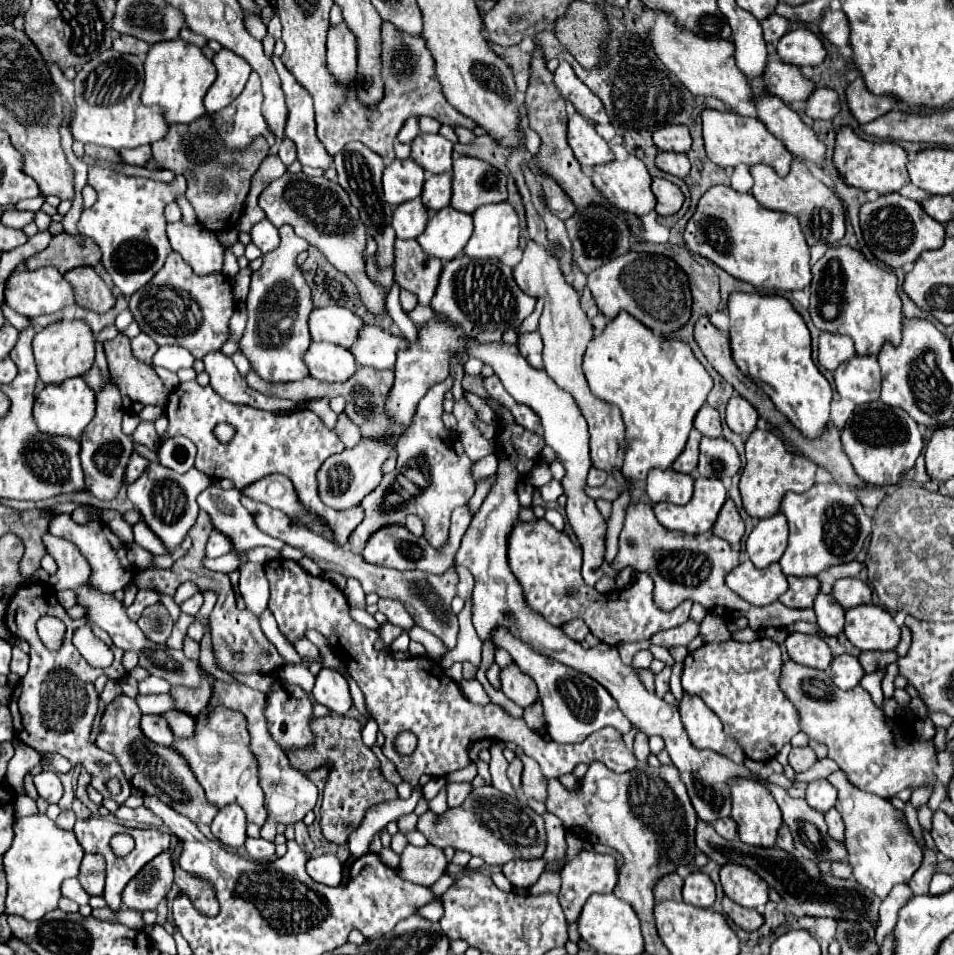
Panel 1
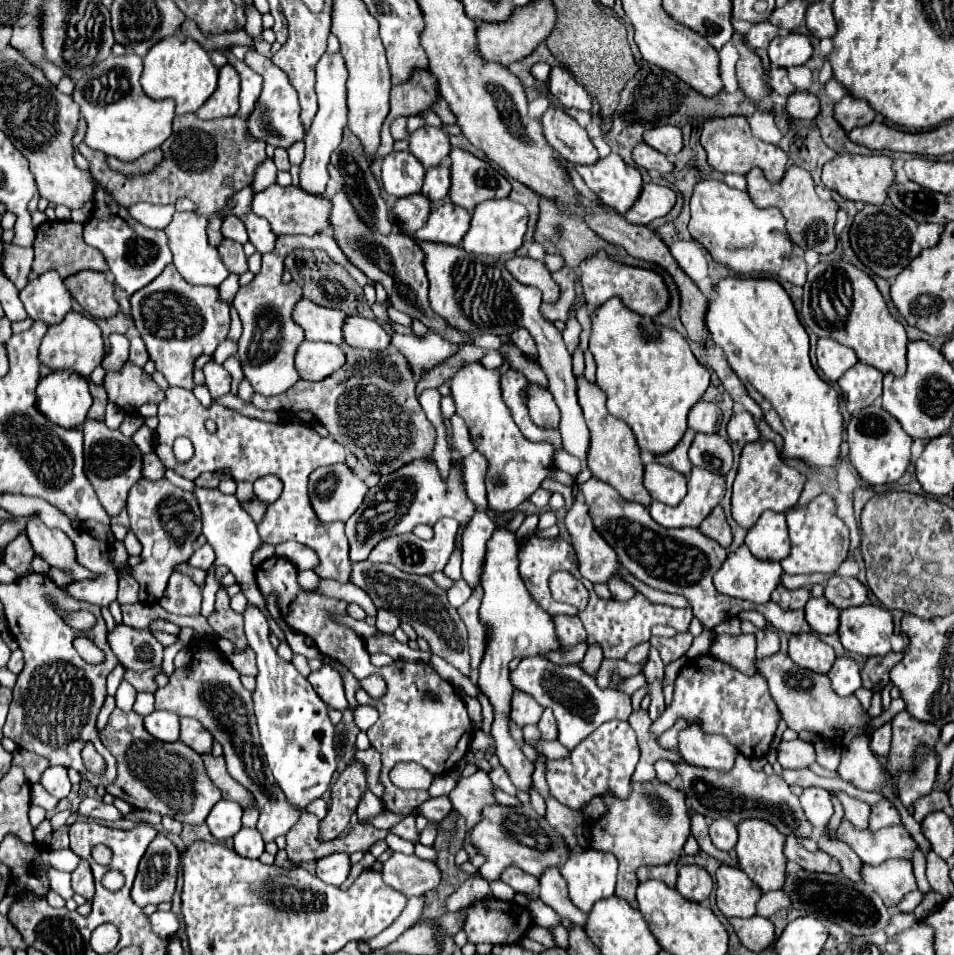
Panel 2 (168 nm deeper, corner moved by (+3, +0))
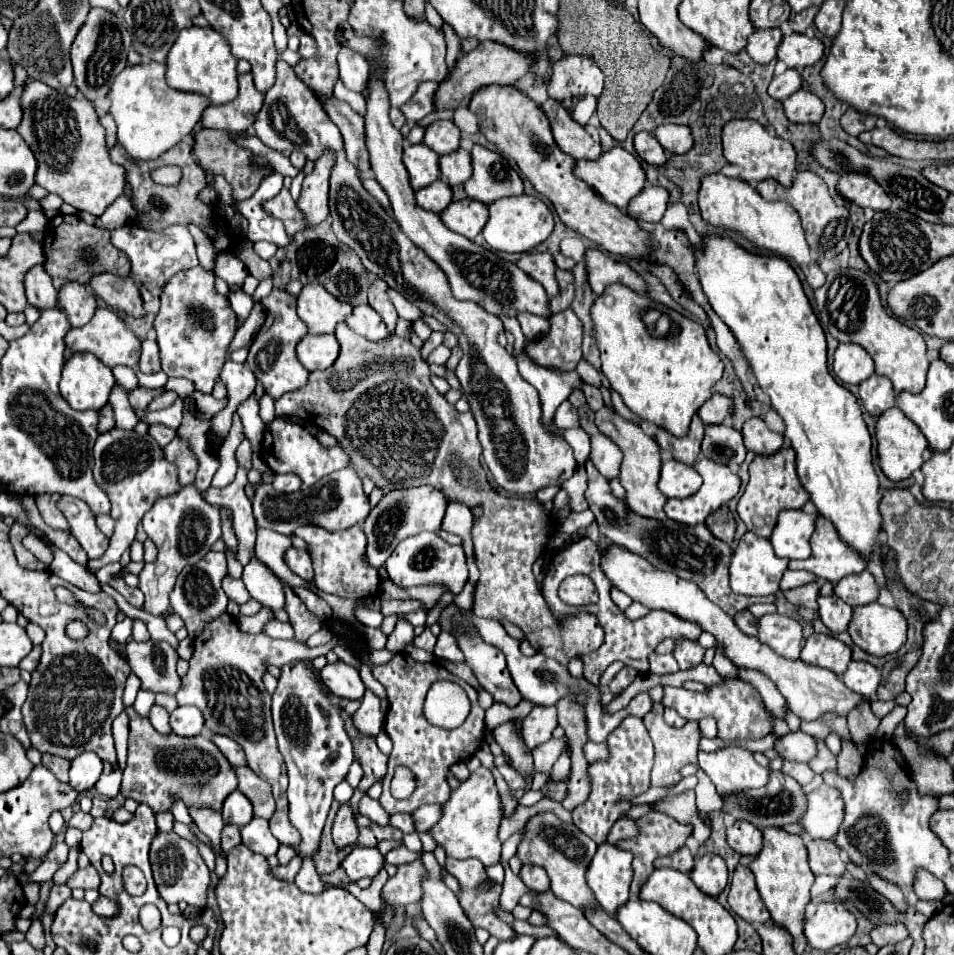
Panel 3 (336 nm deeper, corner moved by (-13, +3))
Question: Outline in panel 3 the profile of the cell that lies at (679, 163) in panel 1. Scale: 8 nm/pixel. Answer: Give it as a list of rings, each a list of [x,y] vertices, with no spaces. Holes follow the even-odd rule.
[[[638,132],[634,136],[634,150],[640,158],[644,158],[648,164],[660,166],[666,162],[664,148],[658,144],[658,140],[650,132]]]

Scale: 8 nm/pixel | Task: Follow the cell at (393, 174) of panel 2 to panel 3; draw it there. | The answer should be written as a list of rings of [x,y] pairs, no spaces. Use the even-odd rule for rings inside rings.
[[[424,144],[406,146],[402,160],[410,174],[410,182],[412,182],[414,190],[420,190],[420,188],[432,184],[440,176],[438,154]]]

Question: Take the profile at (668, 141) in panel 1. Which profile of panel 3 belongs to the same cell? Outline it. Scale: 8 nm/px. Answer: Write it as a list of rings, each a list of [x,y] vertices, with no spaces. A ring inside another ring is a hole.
[[[660,124],[654,130],[660,146],[672,154],[686,154],[692,148],[692,134],[686,126],[680,124]]]

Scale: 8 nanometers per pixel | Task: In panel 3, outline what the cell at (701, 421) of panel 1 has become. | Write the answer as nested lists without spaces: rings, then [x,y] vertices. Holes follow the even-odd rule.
[[[712,394],[698,410],[698,416],[704,424],[720,424],[726,416],[732,414],[732,400],[722,394]]]

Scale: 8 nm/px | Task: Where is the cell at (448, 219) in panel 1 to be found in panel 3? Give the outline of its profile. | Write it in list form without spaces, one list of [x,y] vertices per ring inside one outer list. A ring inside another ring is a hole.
[[[464,198],[464,200],[452,202],[440,216],[442,216],[442,222],[452,232],[462,234],[468,240],[476,240],[484,224],[488,222],[488,206],[478,200]]]

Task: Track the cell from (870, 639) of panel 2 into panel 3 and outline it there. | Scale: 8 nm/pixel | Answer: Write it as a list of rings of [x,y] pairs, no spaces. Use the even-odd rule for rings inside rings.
[[[878,602],[854,608],[848,624],[852,642],[872,656],[888,656],[906,642],[906,622],[900,610]]]

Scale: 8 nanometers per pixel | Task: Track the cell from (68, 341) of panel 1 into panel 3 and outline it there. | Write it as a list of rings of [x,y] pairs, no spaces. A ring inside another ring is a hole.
[[[98,308],[92,322],[88,322],[82,328],[72,328],[66,334],[66,346],[72,352],[92,352],[94,356],[98,356],[110,368],[114,368],[114,366],[134,368],[138,364],[138,358],[140,358],[140,340],[124,324],[124,320],[118,318],[118,314],[110,308]]]

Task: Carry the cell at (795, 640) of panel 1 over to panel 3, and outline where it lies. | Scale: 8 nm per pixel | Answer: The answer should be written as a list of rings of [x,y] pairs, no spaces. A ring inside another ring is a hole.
[[[812,634],[802,646],[802,660],[842,676],[852,658],[850,648],[838,638],[828,634]]]

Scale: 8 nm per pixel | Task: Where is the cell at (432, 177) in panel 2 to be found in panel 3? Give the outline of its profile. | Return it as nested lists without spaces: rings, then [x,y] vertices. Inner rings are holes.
[[[458,148],[446,156],[440,156],[440,178],[448,182],[450,186],[464,184],[472,176],[472,164],[470,164],[470,152],[464,148]]]

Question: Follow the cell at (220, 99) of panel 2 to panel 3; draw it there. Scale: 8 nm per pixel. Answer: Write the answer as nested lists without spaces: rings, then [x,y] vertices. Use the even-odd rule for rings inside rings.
[[[252,74],[238,76],[238,96],[222,106],[208,106],[202,114],[202,128],[216,128],[226,132],[248,132],[262,108],[262,94],[252,82]]]

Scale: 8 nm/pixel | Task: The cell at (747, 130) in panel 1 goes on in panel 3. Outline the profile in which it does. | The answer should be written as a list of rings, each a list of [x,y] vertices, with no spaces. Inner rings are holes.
[[[732,120],[722,130],[722,144],[724,144],[724,156],[730,164],[736,164],[740,168],[740,178],[744,182],[762,182],[766,178],[776,180],[782,186],[792,184],[792,176],[796,172],[796,152],[788,142],[784,142],[778,136],[770,136],[764,126],[760,126],[754,120]]]

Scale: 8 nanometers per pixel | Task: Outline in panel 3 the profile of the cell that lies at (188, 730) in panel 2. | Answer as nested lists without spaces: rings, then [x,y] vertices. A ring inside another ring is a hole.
[[[214,736],[212,742],[216,742],[216,746],[224,752],[224,756],[228,758],[228,762],[232,766],[246,766],[246,754],[244,754],[244,750],[242,750],[240,744],[232,742],[226,736]]]

